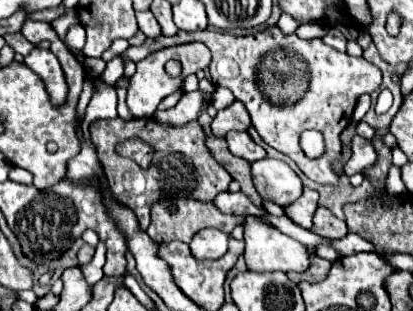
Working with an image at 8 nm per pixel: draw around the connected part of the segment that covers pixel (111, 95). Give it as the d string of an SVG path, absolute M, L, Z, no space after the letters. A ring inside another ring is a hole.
M105 84L93 92L93 98L87 106L87 114L82 123L82 131L84 139L88 144L91 144L89 133L89 122L99 120L99 118L115 118L117 116L117 94L115 88L107 88Z

